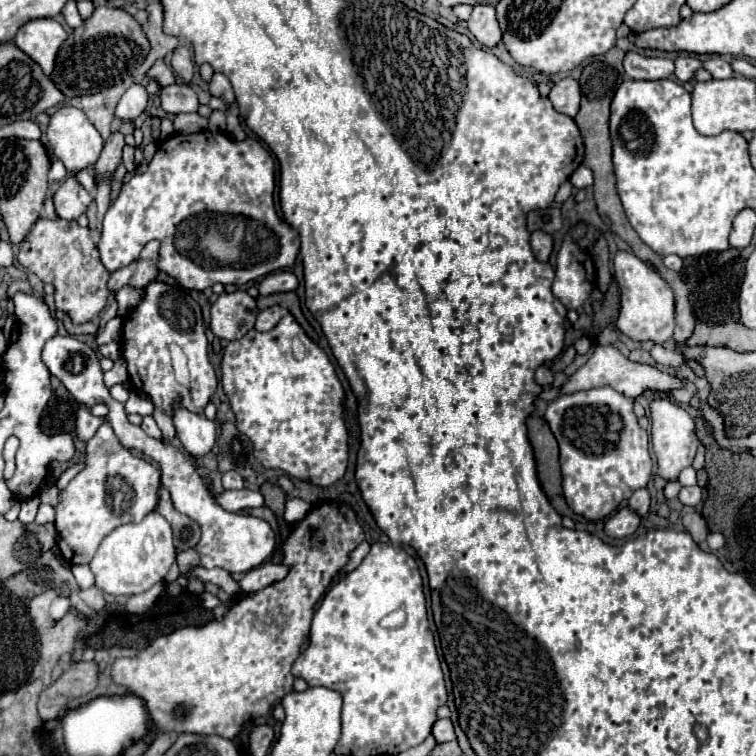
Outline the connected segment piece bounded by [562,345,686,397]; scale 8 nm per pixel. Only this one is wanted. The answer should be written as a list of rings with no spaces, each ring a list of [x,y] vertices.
[[[606,345],[606,347],[598,347],[594,351],[594,355],[588,359],[588,363],[584,367],[580,367],[564,385],[562,385],[562,393],[574,393],[574,391],[582,391],[582,389],[592,389],[592,387],[602,387],[608,385],[612,389],[616,389],[618,393],[624,393],[626,397],[640,397],[646,391],[652,393],[672,393],[676,389],[684,389],[684,381],[660,367],[652,367],[652,365],[644,365],[644,363],[634,363],[630,359],[626,359],[616,347]]]

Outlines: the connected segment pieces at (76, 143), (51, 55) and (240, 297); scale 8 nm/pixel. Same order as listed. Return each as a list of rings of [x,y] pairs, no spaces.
[[[60,107],[52,115],[46,137],[70,173],[94,165],[104,147],[98,129],[74,107]]]
[[[34,19],[18,29],[14,45],[32,61],[36,61],[46,77],[52,77],[52,67],[56,67],[56,53],[66,37],[68,35],[58,21]]]
[[[246,291],[222,293],[212,303],[210,329],[216,337],[226,341],[242,339],[250,329],[254,329],[256,315],[258,315],[256,301]]]

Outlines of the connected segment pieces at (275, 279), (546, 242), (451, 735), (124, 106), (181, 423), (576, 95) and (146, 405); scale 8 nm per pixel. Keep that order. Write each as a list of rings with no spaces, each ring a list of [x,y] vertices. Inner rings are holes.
[[[276,271],[266,275],[260,285],[258,291],[260,295],[272,295],[272,293],[284,293],[284,291],[294,291],[298,287],[298,279],[292,271]]]
[[[534,231],[530,237],[530,245],[532,245],[532,251],[538,261],[548,261],[548,257],[552,253],[552,237],[548,233]]]
[[[438,719],[432,727],[432,735],[436,737],[438,743],[444,743],[444,741],[454,741],[456,739],[456,733],[454,733],[454,725],[450,719]]]
[[[134,83],[134,85],[122,95],[122,99],[118,101],[118,105],[116,105],[116,117],[124,119],[124,121],[132,121],[132,119],[136,119],[140,113],[144,113],[146,103],[148,103],[148,93],[146,93],[144,85],[136,85],[136,83]]]
[[[178,409],[172,417],[176,425],[178,439],[182,441],[182,447],[194,455],[202,457],[212,451],[216,443],[216,425],[214,421],[208,421],[204,415],[190,413],[188,409]]]
[[[566,77],[552,85],[552,91],[548,97],[556,111],[574,117],[578,113],[578,105],[580,105],[580,85],[572,77]]]
[[[132,391],[132,395],[130,395],[130,399],[126,401],[124,409],[126,409],[126,413],[138,413],[138,415],[142,415],[142,417],[154,413],[152,401],[148,399],[148,395],[144,395],[144,393],[140,393],[140,391]]]

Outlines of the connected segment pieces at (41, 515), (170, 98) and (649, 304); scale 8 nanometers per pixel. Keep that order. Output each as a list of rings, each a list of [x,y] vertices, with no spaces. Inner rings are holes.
[[[42,503],[34,523],[40,523],[40,525],[44,525],[44,523],[54,523],[54,519],[56,519],[56,511],[54,511],[54,507],[52,507],[52,505],[46,505],[46,503]]]
[[[180,83],[164,87],[160,101],[162,101],[162,109],[172,115],[196,113],[200,105],[196,91],[190,85],[180,85]]]
[[[618,251],[614,257],[614,279],[620,287],[620,315],[616,319],[618,331],[634,341],[666,343],[674,333],[674,293],[664,279],[640,261],[634,253]]]

